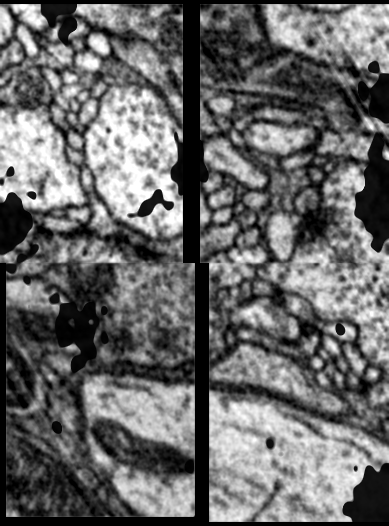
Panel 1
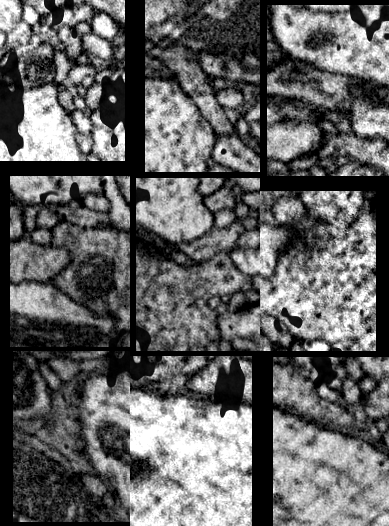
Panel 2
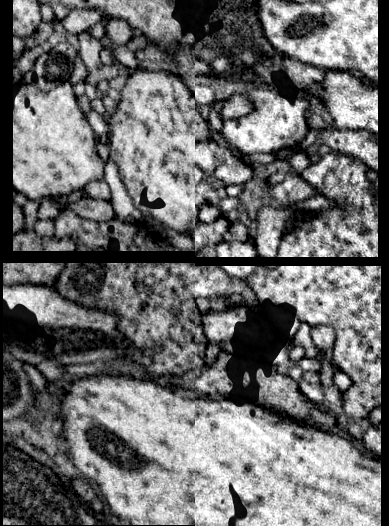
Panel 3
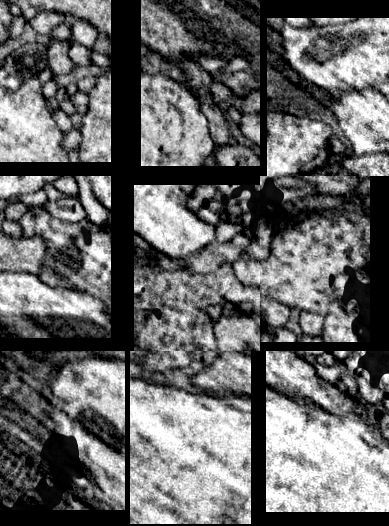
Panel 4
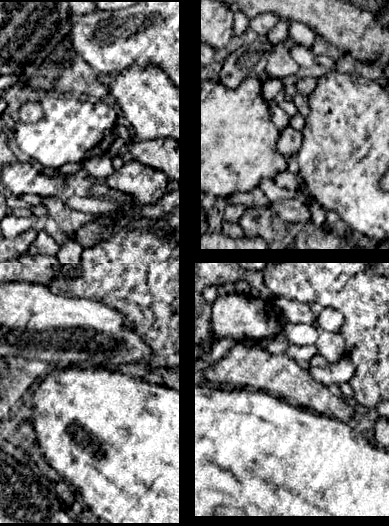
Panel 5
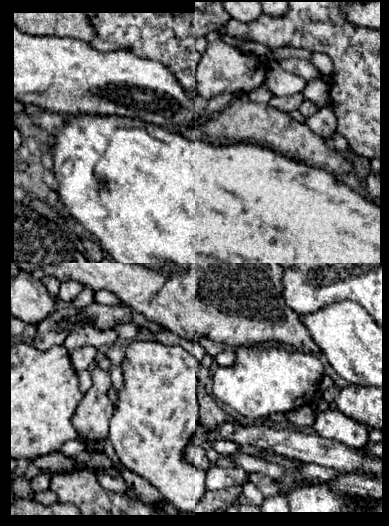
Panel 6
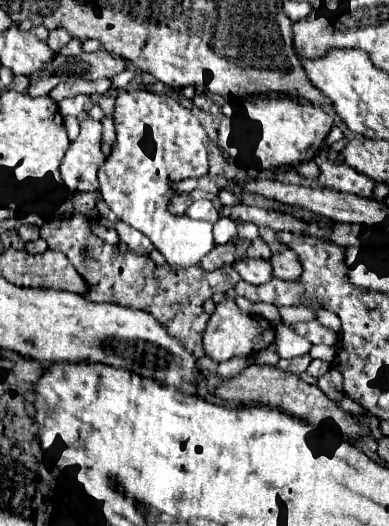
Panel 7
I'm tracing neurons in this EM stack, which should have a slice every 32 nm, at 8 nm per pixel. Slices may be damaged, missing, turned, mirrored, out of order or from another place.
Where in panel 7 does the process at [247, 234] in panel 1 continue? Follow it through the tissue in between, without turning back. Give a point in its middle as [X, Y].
[260, 249]

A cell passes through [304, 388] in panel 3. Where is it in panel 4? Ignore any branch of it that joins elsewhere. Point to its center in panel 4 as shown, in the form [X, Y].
[329, 374]

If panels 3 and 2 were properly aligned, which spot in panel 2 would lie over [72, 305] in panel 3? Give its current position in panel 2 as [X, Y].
[79, 302]

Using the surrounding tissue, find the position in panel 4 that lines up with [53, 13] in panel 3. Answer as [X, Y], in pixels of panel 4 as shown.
[22, 12]

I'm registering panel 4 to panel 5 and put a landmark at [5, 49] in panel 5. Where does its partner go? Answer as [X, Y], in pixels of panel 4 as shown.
[225, 38]

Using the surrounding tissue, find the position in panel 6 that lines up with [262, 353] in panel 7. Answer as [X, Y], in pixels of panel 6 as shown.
[253, 92]

